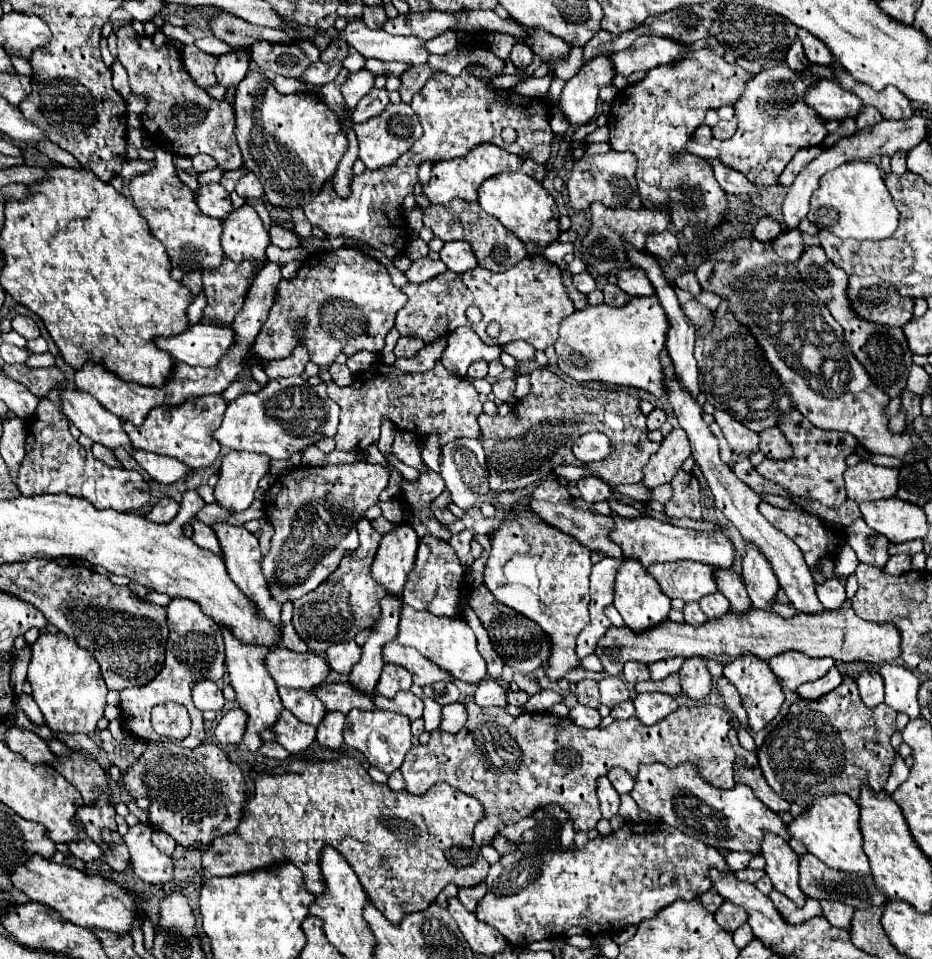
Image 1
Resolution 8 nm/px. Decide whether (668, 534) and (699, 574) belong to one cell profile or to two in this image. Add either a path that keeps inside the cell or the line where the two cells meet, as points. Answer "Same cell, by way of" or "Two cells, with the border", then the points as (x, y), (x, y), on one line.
Two cells, with the border (647, 568), (649, 568), (649, 565), (652, 565), (656, 562), (664, 563), (691, 560), (701, 562), (702, 564), (714, 565), (719, 569)

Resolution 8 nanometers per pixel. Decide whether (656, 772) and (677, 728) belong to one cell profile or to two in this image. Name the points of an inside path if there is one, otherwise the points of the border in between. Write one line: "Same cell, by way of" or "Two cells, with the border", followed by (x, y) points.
Two cells, with the border (634, 778), (636, 778), (637, 771), (642, 764), (659, 762), (673, 768), (674, 766), (689, 762), (698, 767), (701, 775), (711, 785)

